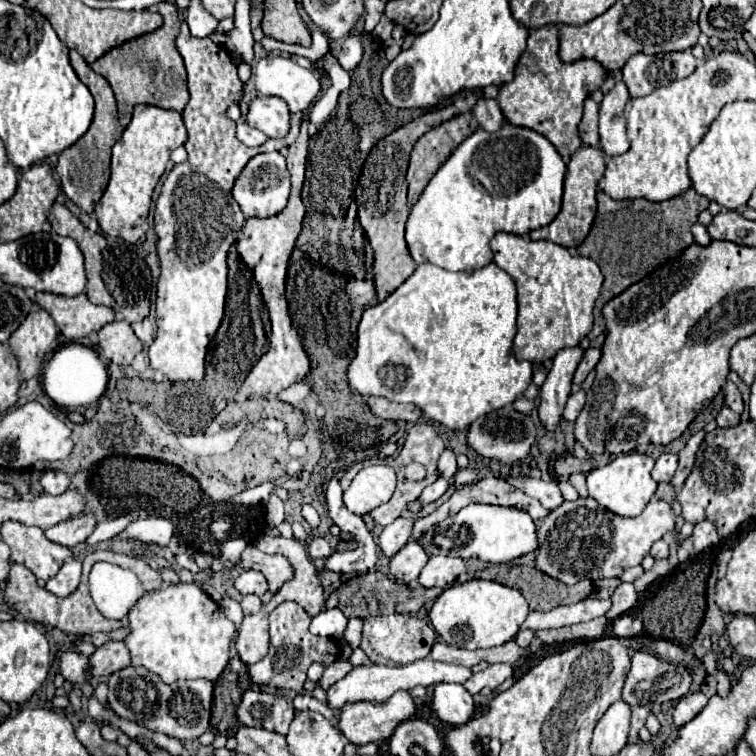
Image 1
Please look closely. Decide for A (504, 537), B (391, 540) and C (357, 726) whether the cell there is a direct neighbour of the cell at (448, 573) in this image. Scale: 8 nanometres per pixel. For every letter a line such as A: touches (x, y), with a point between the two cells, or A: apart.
A: touches (447, 556)
B: apart
C: apart

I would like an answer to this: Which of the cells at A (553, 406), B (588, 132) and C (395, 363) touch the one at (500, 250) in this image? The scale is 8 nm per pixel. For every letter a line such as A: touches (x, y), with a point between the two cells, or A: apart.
A: touches (564, 348)
B: apart
C: touches (517, 313)

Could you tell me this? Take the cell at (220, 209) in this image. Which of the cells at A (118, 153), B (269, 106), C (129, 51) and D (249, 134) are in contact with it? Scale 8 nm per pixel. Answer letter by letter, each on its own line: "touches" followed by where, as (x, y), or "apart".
A: touches (185, 128)
B: touches (287, 132)
C: touches (184, 67)
D: touches (243, 142)

